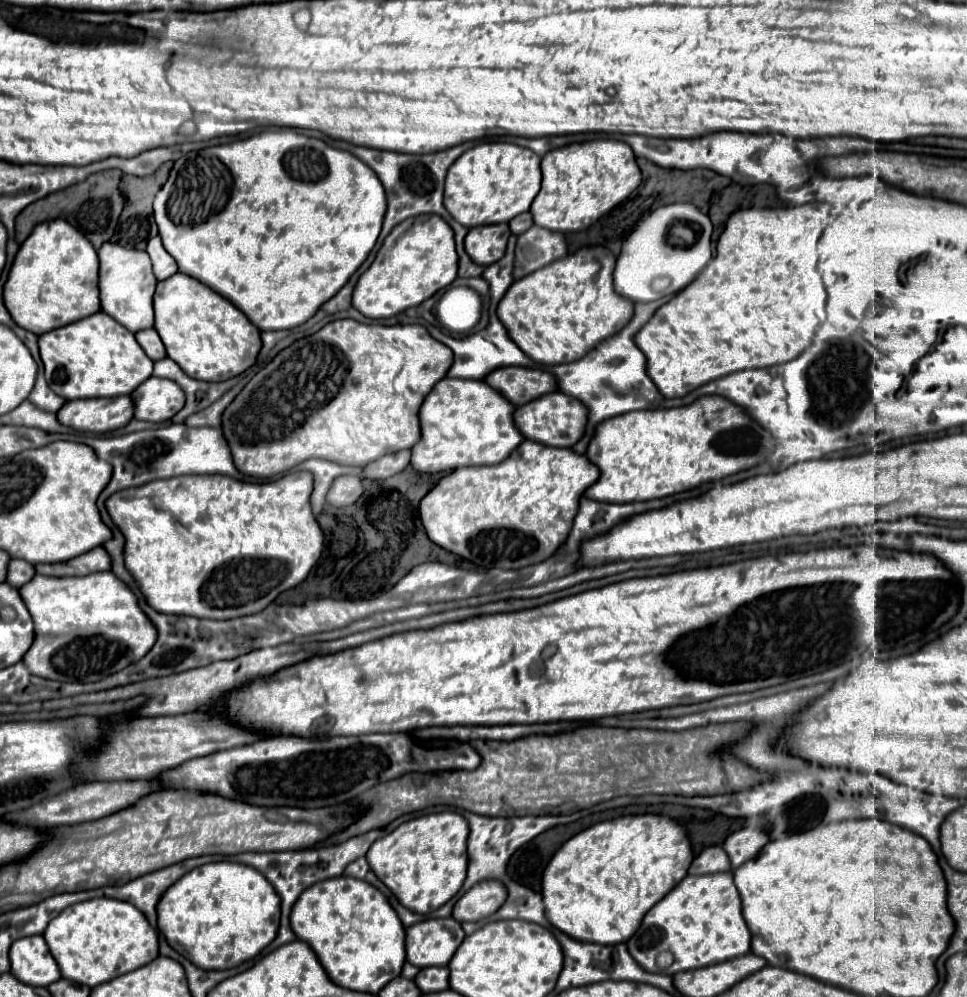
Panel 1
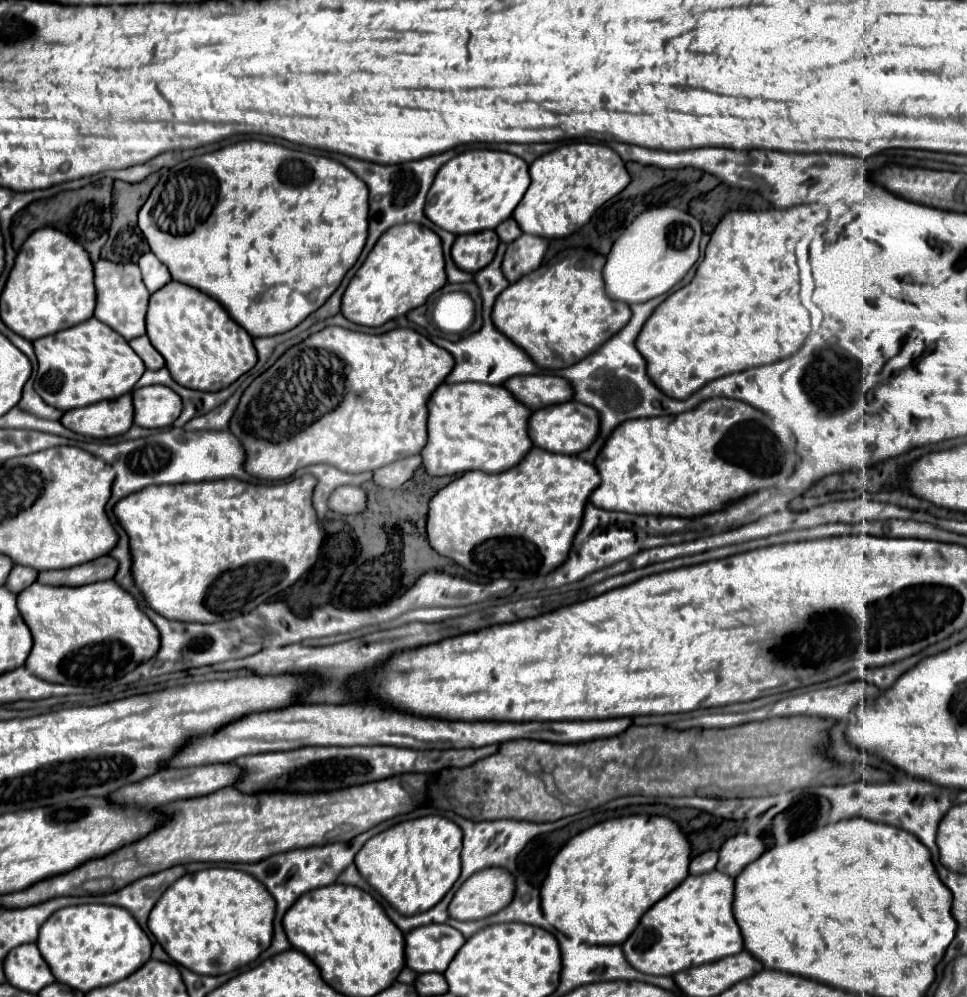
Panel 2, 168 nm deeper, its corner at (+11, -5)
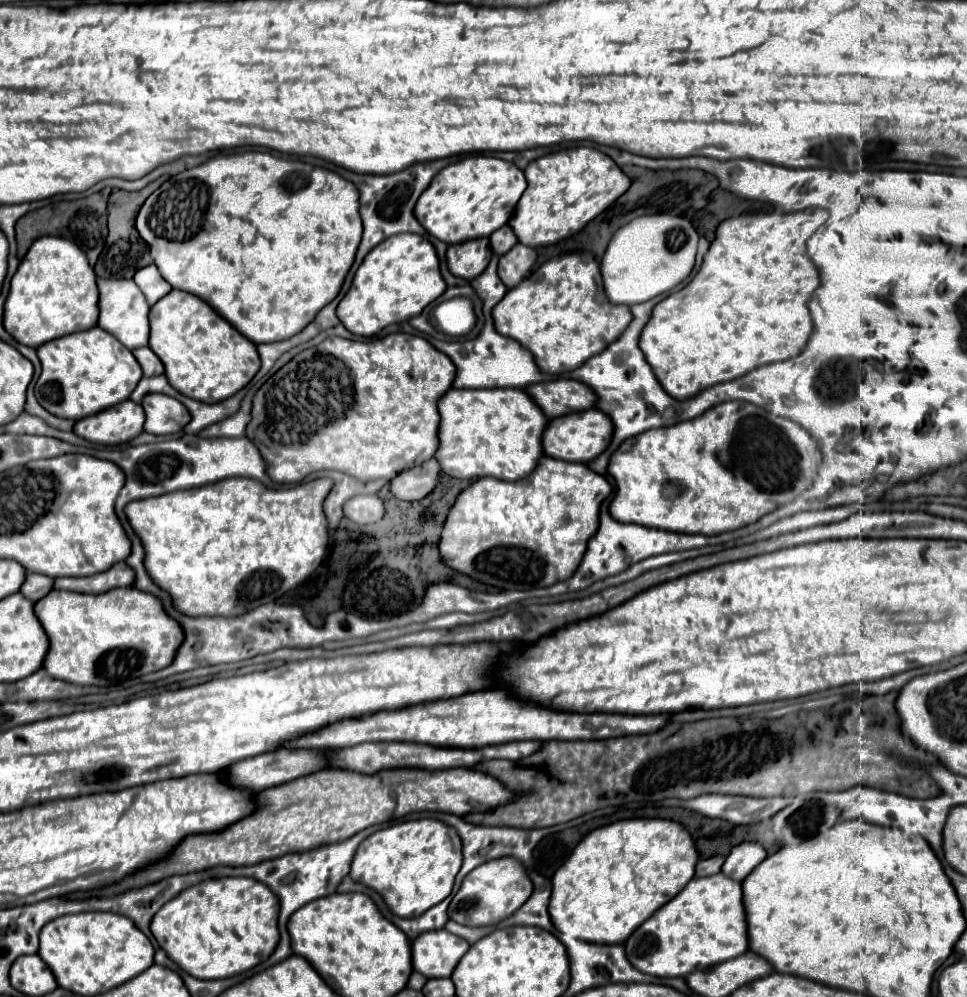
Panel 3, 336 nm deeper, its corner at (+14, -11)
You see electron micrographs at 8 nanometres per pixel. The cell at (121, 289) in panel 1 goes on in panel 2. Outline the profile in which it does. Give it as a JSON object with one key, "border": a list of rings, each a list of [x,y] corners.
{"border":[[[97,260],[95,290],[97,290],[97,306],[95,306],[97,320],[101,320],[103,324],[109,324],[125,340],[133,340],[145,334],[145,312],[147,312],[147,302],[151,294],[141,280],[141,272],[137,264],[117,264],[111,260]]]}

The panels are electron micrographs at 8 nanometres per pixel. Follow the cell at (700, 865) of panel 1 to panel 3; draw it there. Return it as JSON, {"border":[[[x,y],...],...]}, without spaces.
{"border":[[[712,856],[706,860],[700,860],[696,866],[696,876],[712,876],[718,874],[724,864],[724,856]]]}

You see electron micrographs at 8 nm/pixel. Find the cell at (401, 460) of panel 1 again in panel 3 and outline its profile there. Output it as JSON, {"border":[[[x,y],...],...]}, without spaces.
{"border":[[[430,458],[428,462],[412,470],[400,472],[390,482],[390,492],[400,500],[416,502],[416,500],[426,498],[434,490],[438,478],[440,478],[440,464],[436,458]]]}

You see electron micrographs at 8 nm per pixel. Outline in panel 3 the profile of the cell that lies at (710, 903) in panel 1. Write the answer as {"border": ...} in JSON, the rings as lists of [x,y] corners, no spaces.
{"border":[[[722,872],[706,878],[692,878],[686,888],[668,904],[656,910],[628,940],[630,962],[646,974],[670,978],[710,968],[748,950],[748,926],[742,904],[742,884]]]}

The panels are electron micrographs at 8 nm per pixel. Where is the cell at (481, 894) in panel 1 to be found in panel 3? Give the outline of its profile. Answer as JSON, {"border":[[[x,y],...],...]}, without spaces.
{"border":[[[504,856],[474,868],[448,906],[448,916],[464,926],[490,926],[512,916],[532,894],[532,880],[520,860]]]}

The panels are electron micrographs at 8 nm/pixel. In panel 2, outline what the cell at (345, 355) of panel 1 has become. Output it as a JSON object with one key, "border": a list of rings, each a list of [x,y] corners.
{"border":[[[327,326],[321,332],[311,334],[301,344],[291,346],[271,368],[267,368],[261,376],[257,376],[243,392],[239,406],[235,408],[229,424],[229,432],[241,442],[245,450],[243,468],[259,480],[283,480],[283,478],[289,478],[295,470],[305,468],[307,464],[331,464],[343,472],[357,474],[357,472],[373,472],[375,468],[381,468],[383,464],[391,464],[403,456],[419,454],[427,442],[427,400],[433,394],[433,390],[439,384],[443,384],[445,376],[453,370],[453,364],[455,360],[447,350],[435,346],[431,340],[427,340],[423,334],[411,328],[395,328],[387,334],[365,334],[365,332],[355,332],[339,326]]]}

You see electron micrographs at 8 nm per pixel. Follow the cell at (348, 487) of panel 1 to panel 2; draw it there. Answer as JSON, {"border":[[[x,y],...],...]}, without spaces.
{"border":[[[339,486],[329,496],[329,508],[337,514],[357,514],[365,508],[365,492],[359,486]]]}

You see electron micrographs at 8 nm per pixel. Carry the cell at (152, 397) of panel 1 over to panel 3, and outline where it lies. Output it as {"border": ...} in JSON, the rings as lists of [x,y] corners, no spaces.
{"border":[[[148,394],[142,406],[146,412],[144,430],[150,434],[176,434],[190,422],[190,412],[172,396]]]}

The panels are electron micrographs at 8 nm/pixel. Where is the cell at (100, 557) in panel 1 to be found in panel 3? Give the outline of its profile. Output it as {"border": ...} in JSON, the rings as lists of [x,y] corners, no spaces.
{"border":[[[118,562],[106,572],[100,572],[96,576],[86,578],[56,578],[54,588],[56,590],[70,590],[70,592],[88,592],[88,594],[104,594],[112,588],[124,588],[132,586],[134,582],[134,570],[126,562]]]}

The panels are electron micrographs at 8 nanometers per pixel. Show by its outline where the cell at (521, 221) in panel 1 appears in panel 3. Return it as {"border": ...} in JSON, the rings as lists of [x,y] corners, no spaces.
{"border":[[[502,226],[500,230],[492,232],[492,236],[490,236],[490,248],[492,248],[492,252],[498,254],[498,256],[506,254],[516,242],[518,242],[518,238],[516,238],[516,234],[512,232],[510,226]]]}

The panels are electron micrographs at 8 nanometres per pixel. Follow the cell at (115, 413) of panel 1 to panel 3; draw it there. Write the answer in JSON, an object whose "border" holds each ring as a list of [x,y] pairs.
{"border":[[[124,400],[100,414],[76,422],[74,432],[90,442],[118,446],[126,444],[144,432],[144,408],[132,400]]]}

